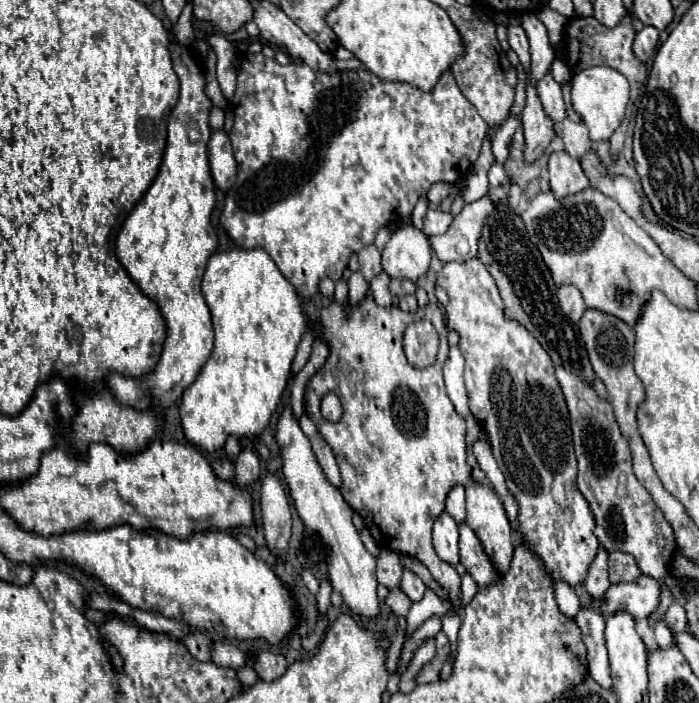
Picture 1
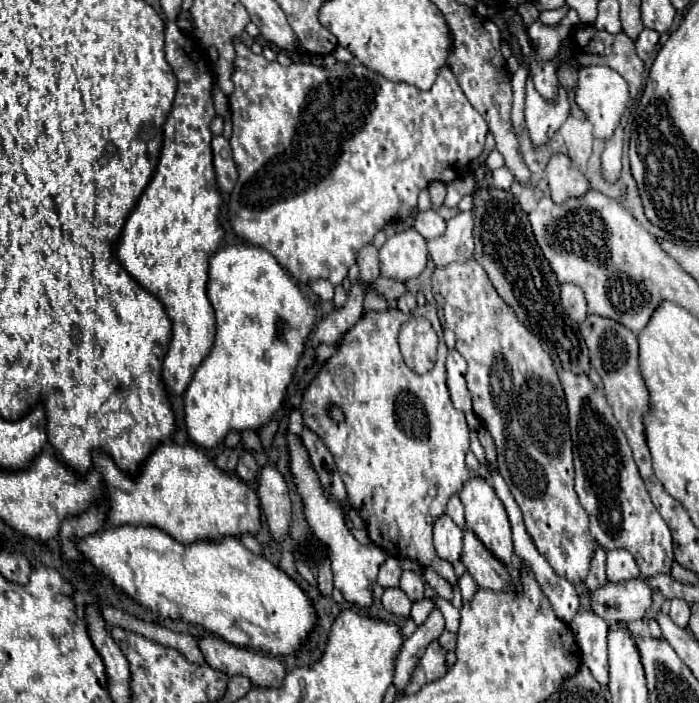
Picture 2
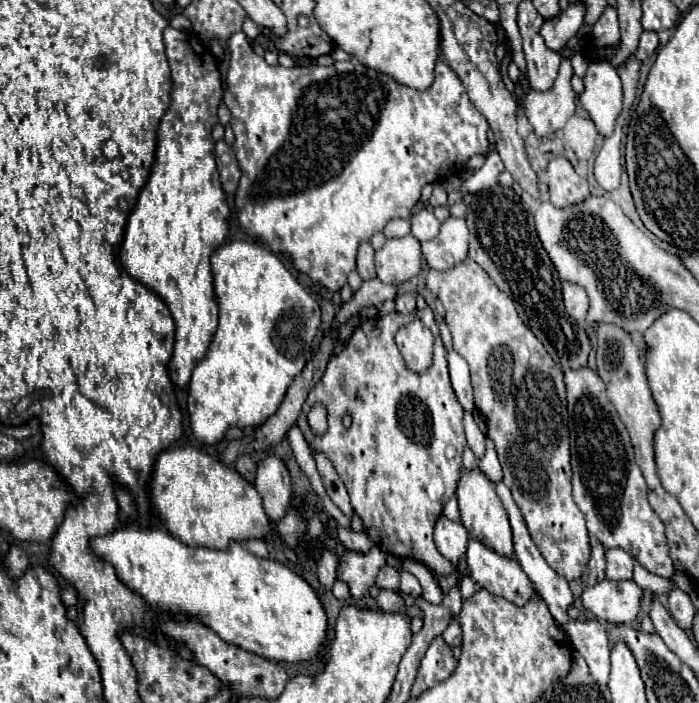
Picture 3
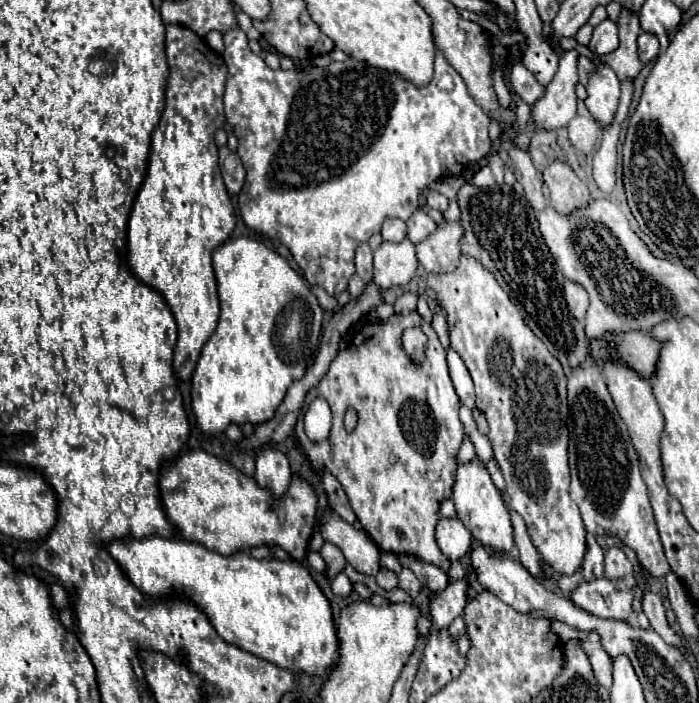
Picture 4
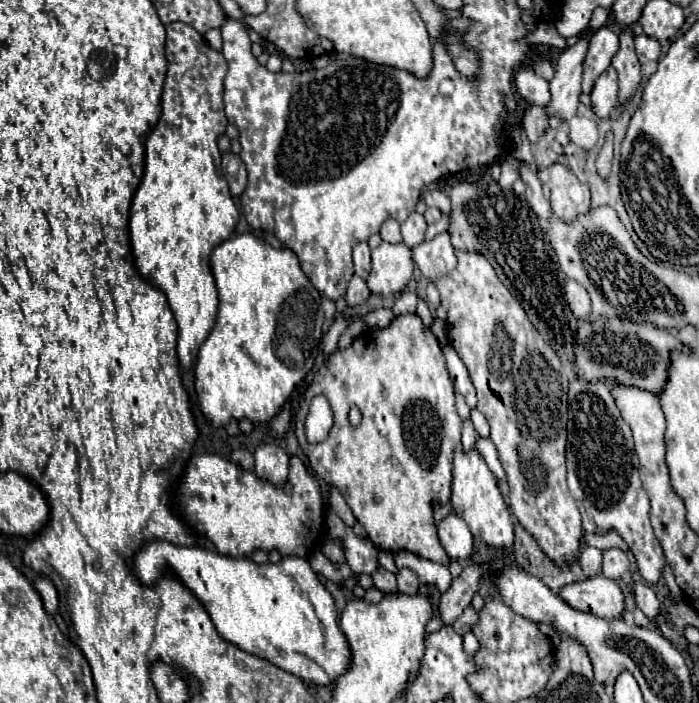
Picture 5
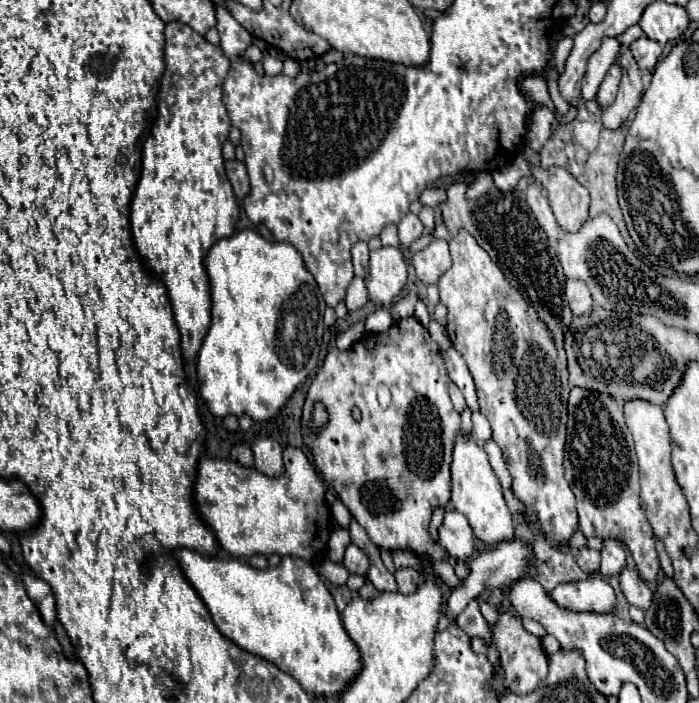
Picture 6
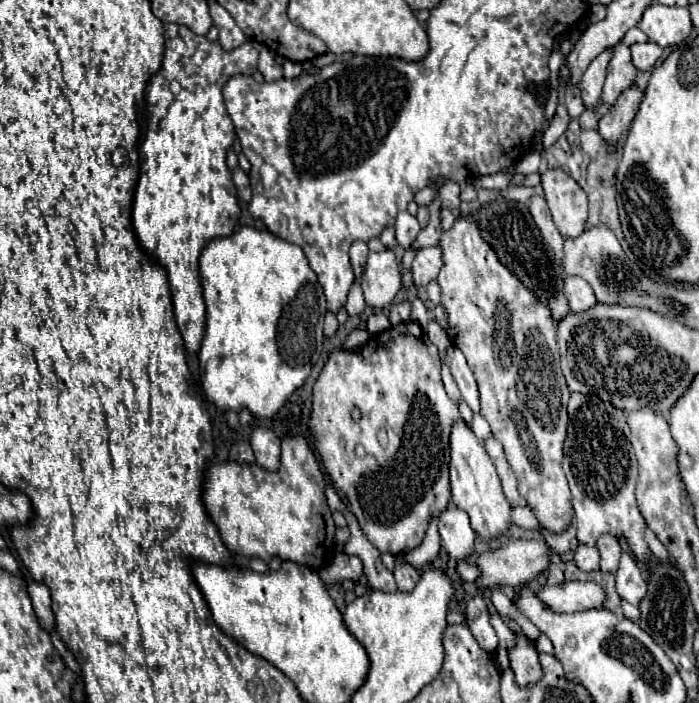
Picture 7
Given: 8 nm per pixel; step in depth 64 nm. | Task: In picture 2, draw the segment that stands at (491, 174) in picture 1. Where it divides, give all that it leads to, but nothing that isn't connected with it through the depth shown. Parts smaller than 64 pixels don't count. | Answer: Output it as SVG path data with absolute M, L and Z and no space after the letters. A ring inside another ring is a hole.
M506 166L496 168L496 170L492 172L492 186L494 186L494 188L500 188L500 190L510 190L512 180L514 180L514 176L512 176L512 172L510 172Z

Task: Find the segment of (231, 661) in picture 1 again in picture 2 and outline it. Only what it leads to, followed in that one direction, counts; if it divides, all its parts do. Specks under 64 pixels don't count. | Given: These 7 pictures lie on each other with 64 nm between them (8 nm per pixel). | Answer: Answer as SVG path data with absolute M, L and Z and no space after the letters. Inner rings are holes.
M202 638L200 648L212 668L228 676L248 676L254 686L280 686L286 676L282 660L270 654L248 652L220 638Z

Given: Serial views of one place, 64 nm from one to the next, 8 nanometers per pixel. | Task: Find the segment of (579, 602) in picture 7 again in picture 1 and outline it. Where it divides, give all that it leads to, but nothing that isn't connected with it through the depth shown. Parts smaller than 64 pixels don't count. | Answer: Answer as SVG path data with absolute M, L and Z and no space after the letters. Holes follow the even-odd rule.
M640 576L636 582L614 584L600 600L600 610L610 616L620 608L628 608L634 620L648 618L660 604L660 582L652 576Z

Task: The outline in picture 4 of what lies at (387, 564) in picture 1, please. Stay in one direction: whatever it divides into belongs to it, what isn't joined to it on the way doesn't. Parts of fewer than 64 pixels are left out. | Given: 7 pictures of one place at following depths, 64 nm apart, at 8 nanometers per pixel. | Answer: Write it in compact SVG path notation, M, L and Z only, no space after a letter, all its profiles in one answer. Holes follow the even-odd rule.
M380 568L380 572L376 574L376 582L378 582L378 586L384 588L384 590L394 590L394 588L398 586L396 574L394 574L392 570L388 570L388 568Z

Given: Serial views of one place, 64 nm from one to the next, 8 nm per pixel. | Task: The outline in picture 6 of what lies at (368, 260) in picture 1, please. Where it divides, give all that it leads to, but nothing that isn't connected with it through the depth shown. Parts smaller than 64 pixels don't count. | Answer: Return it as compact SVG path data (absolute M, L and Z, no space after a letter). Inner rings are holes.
M358 242L352 248L352 262L354 262L354 274L358 278L364 278L368 274L368 244L366 242Z

